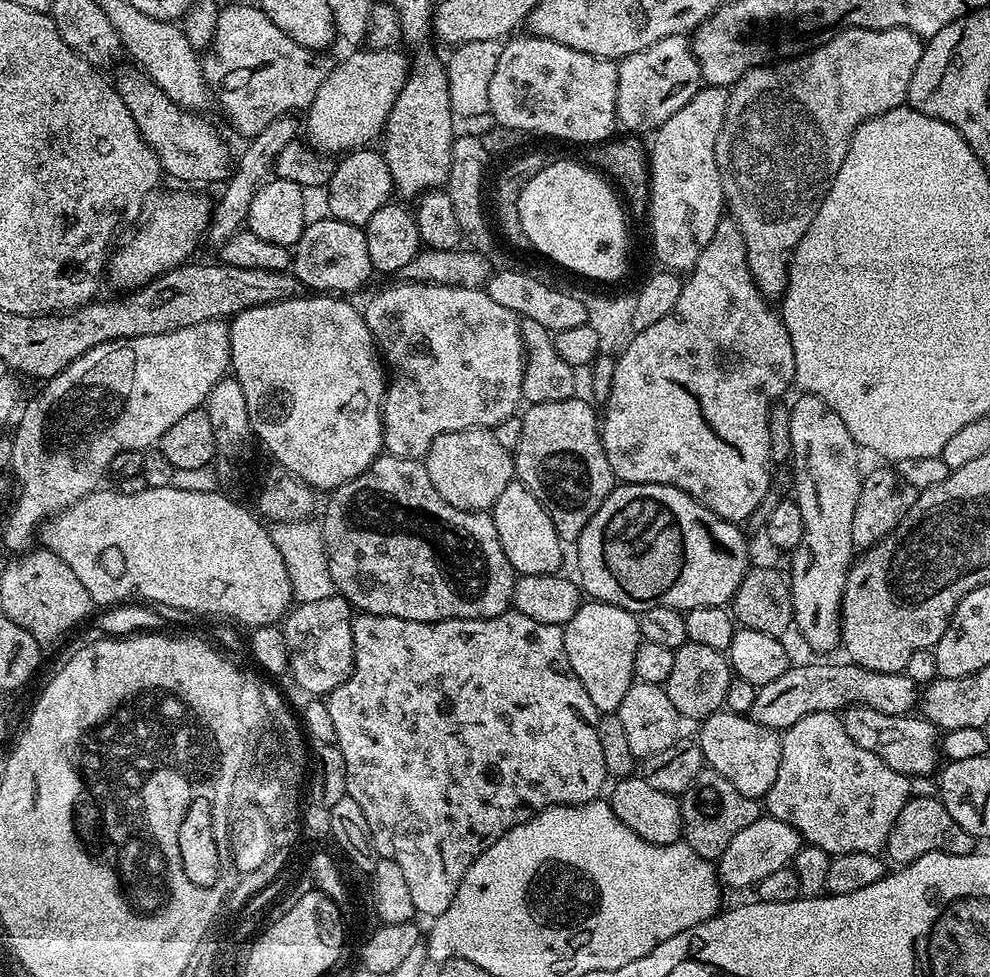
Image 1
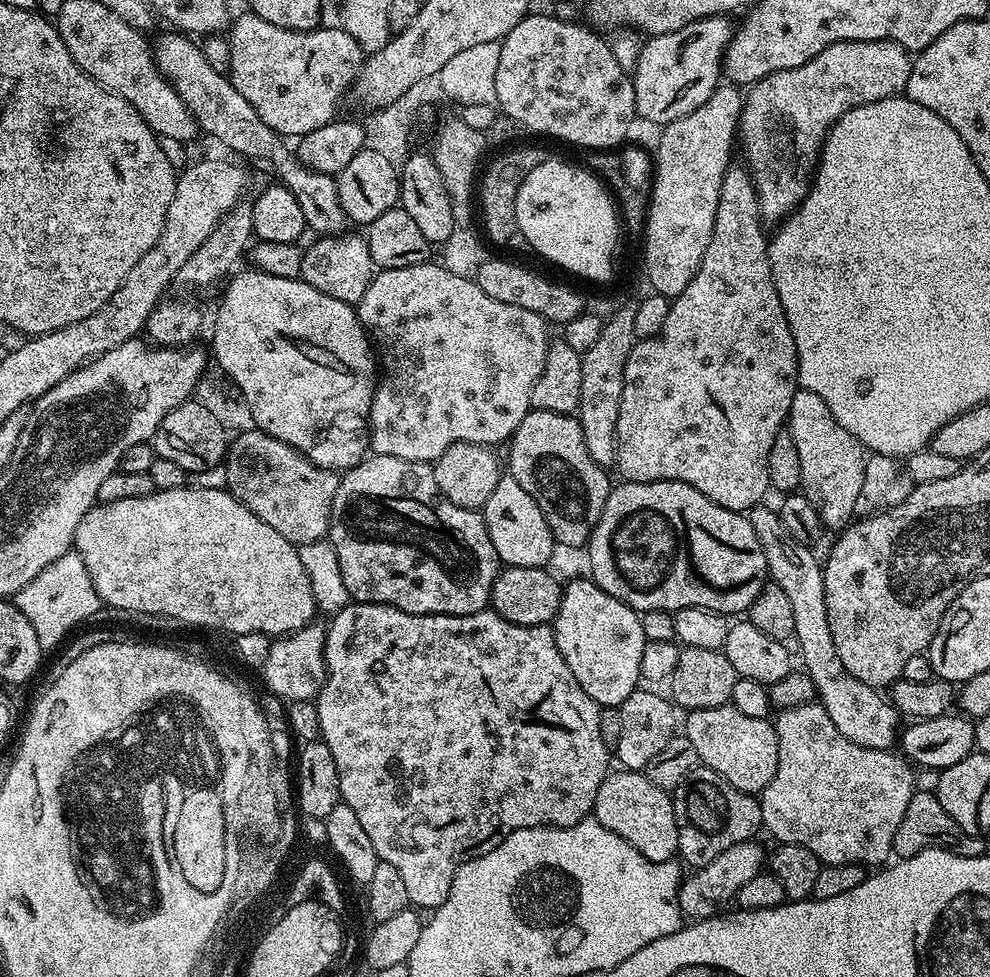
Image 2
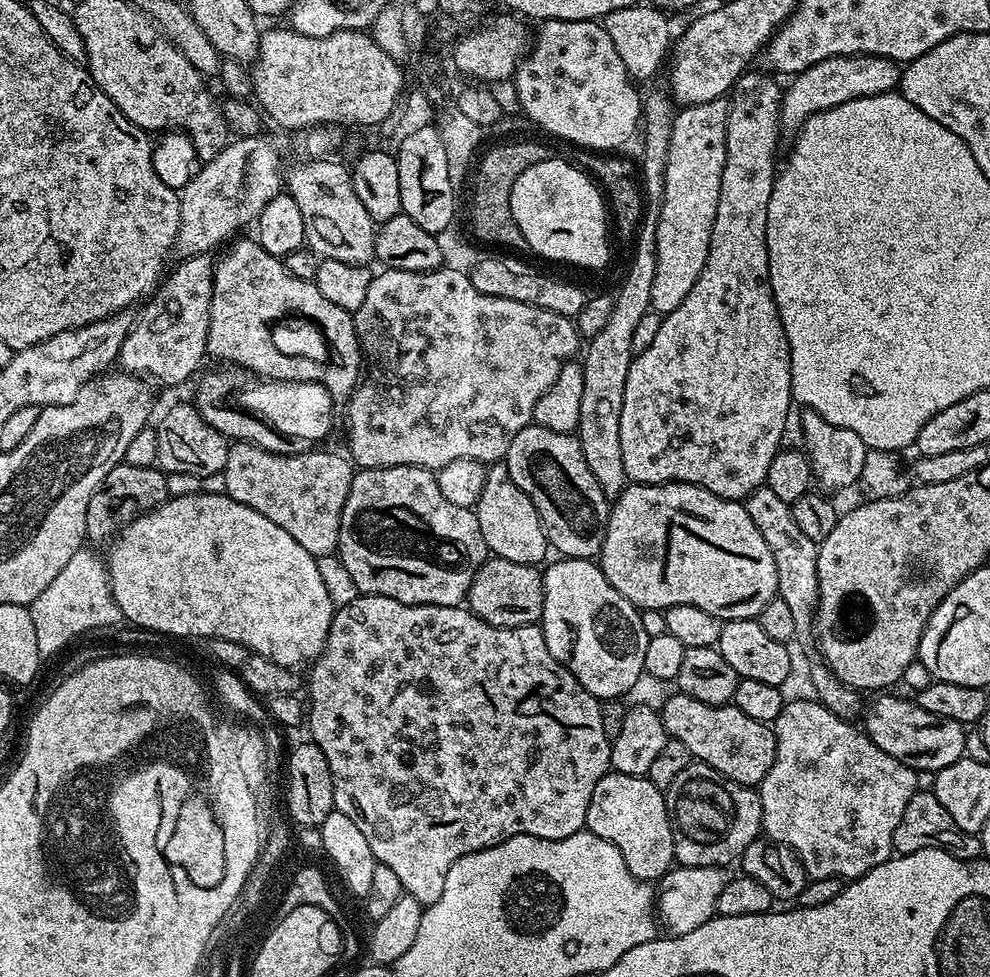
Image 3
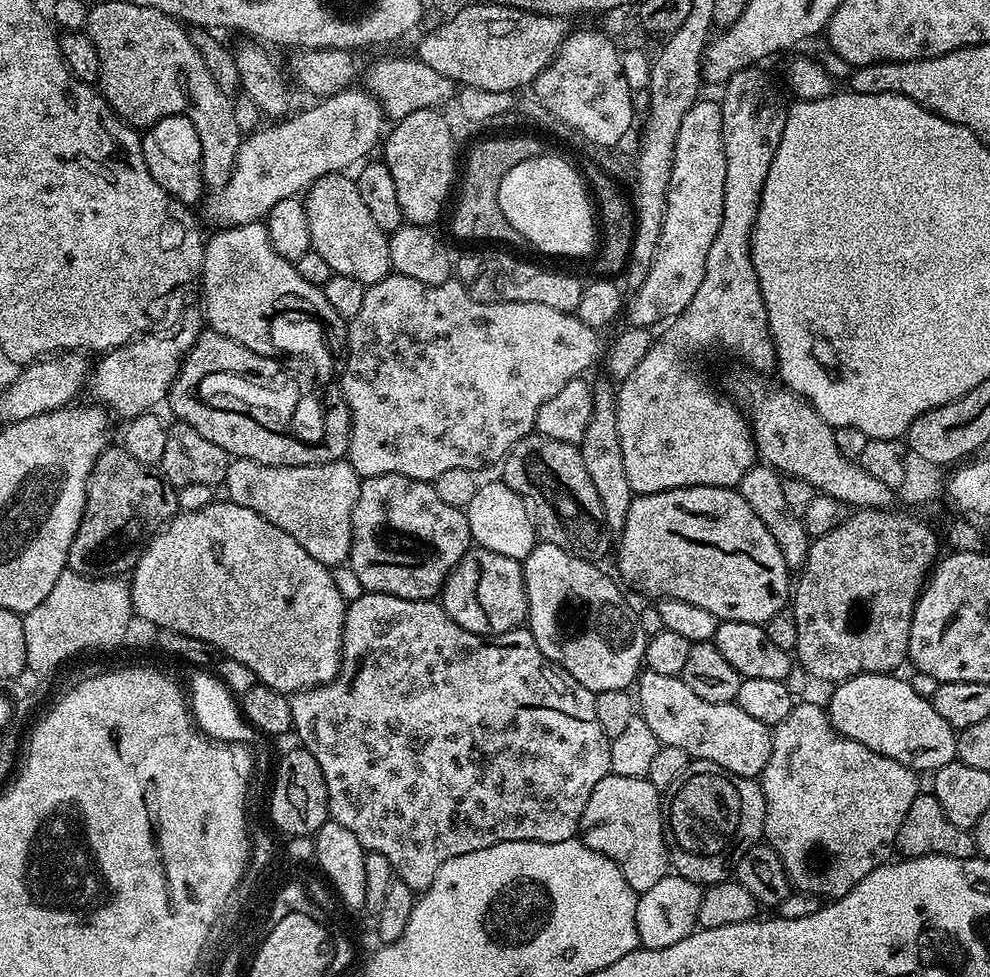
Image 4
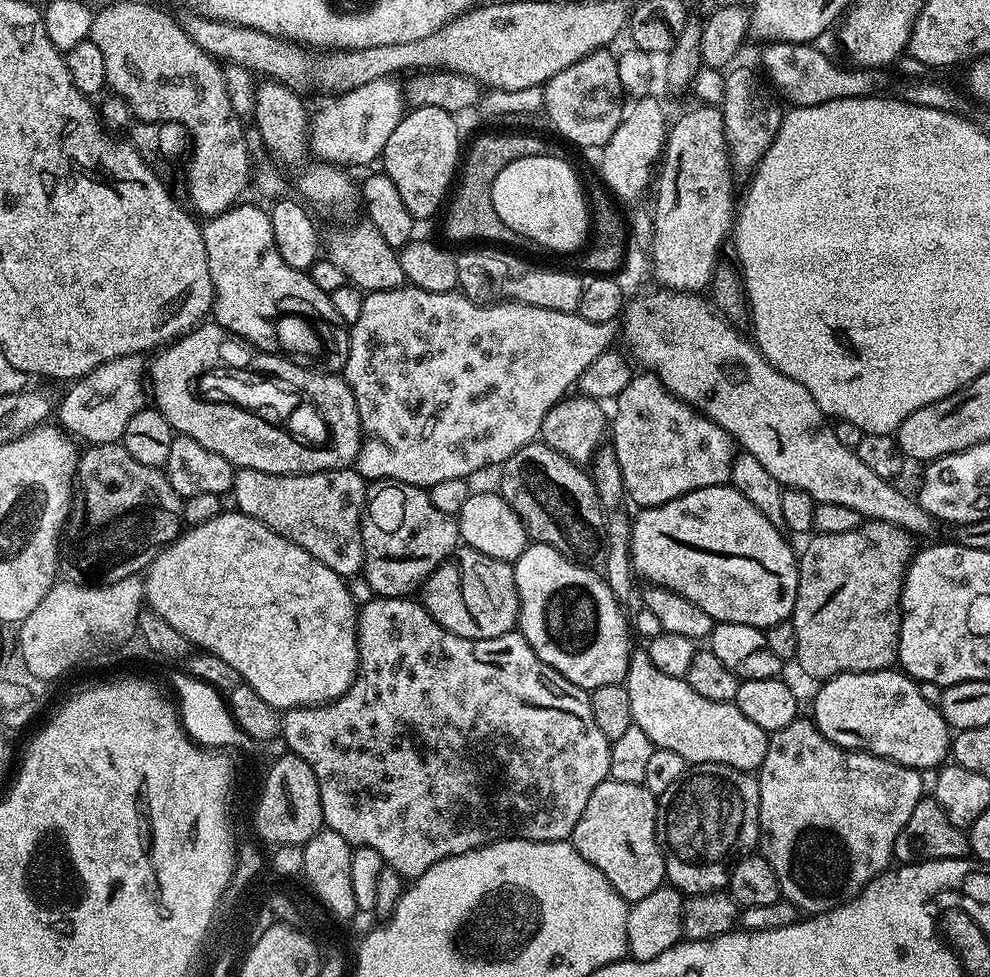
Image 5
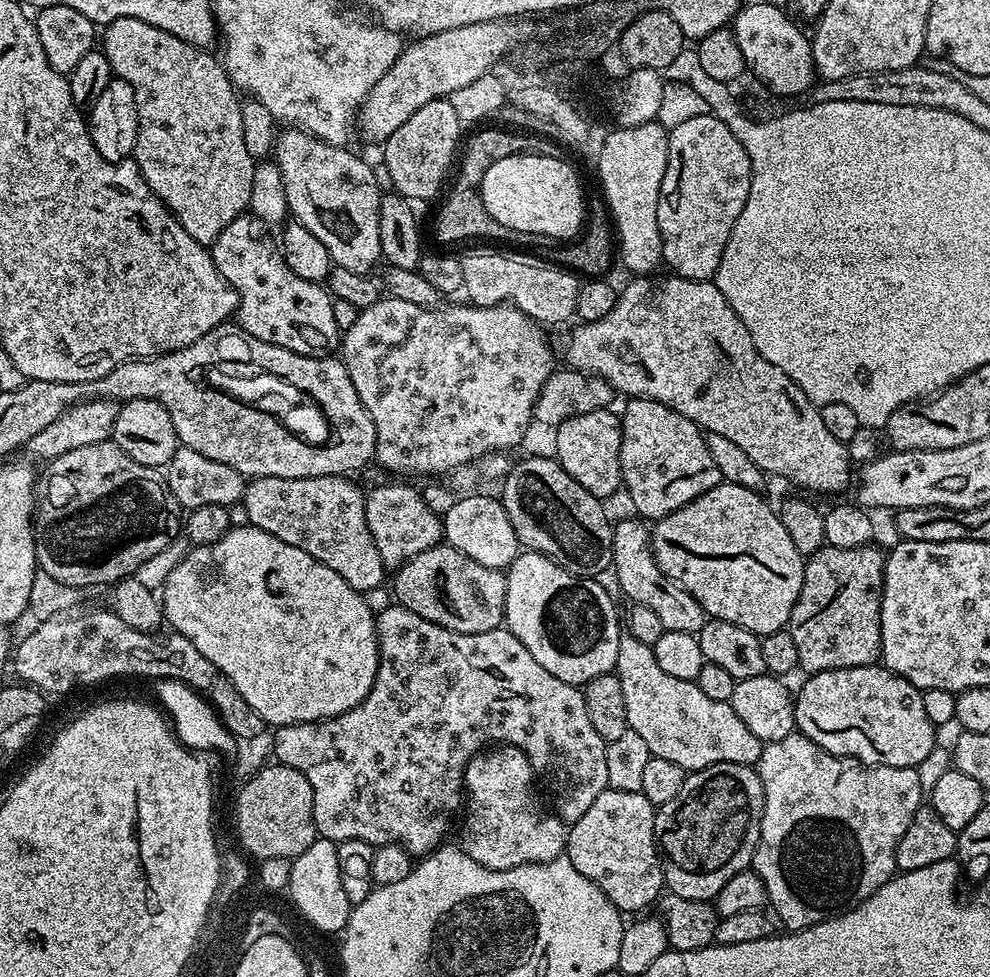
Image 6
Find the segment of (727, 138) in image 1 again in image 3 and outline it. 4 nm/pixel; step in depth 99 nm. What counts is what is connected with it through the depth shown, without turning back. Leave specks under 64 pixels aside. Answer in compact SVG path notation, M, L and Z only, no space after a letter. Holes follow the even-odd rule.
M835 56L826 58L826 62L818 62L804 72L791 77L792 84L783 89L780 101L780 123L785 129L799 130L812 116L837 108L851 100L863 96L881 96L883 92L891 92L899 85L902 68L897 61L885 56Z

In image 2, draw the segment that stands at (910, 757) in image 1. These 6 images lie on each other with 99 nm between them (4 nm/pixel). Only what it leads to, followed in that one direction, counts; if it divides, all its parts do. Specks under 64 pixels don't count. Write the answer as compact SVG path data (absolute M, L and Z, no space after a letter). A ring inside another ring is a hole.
M794 612L794 616L800 616L800 620L794 620L794 640L800 643L803 671L814 682L819 703L823 704L826 714L830 714L834 726L838 726L843 736L858 742L860 746L891 749L897 743L902 717L885 697L884 700L880 697L883 695L877 689L854 678L854 674L842 666L842 658L838 658L838 650L830 634L828 612Z

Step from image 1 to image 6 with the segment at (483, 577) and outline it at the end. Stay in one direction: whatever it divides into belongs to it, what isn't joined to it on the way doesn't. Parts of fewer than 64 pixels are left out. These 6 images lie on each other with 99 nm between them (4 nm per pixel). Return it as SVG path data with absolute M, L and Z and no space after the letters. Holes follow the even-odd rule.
M380 484L373 492L369 491L364 498L366 506L366 526L370 526L370 534L374 538L374 546L378 546L378 554L382 558L385 569L395 570L408 560L413 560L422 550L430 550L441 543L444 526L441 517L426 506L421 489L411 488L408 484Z

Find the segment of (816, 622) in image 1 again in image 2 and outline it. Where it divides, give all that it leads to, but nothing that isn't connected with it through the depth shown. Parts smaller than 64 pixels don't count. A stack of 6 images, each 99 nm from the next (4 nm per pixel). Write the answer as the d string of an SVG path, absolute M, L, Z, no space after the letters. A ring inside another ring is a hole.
M797 391L796 397L786 421L787 431L794 438L794 446L798 446L798 456L802 458L802 492L807 496L810 503L816 505L820 519L824 522L825 529L840 530L853 519L856 512L858 494L862 490L862 480L864 478L864 463L866 461L866 449L856 437L841 426L830 414L830 406L818 394Z

